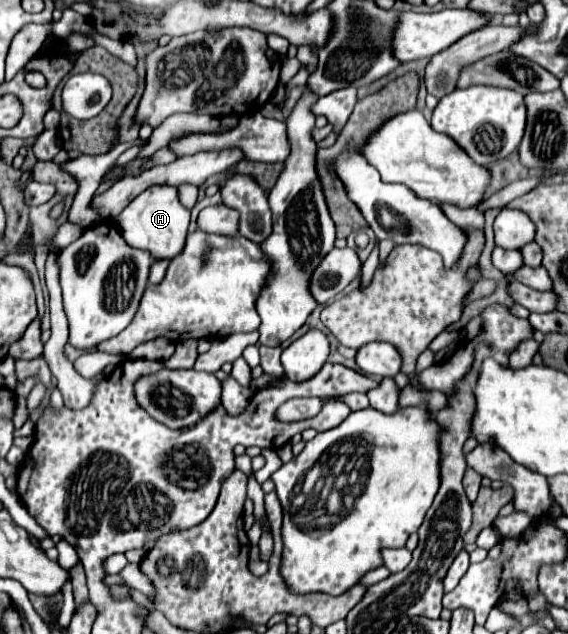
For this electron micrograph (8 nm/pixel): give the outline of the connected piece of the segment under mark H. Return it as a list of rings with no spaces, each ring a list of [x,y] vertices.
[[[153,186],[139,194],[115,220],[121,236],[131,244],[131,248],[151,252],[153,260],[173,260],[185,248],[189,210],[179,202],[177,188],[173,186]]]

